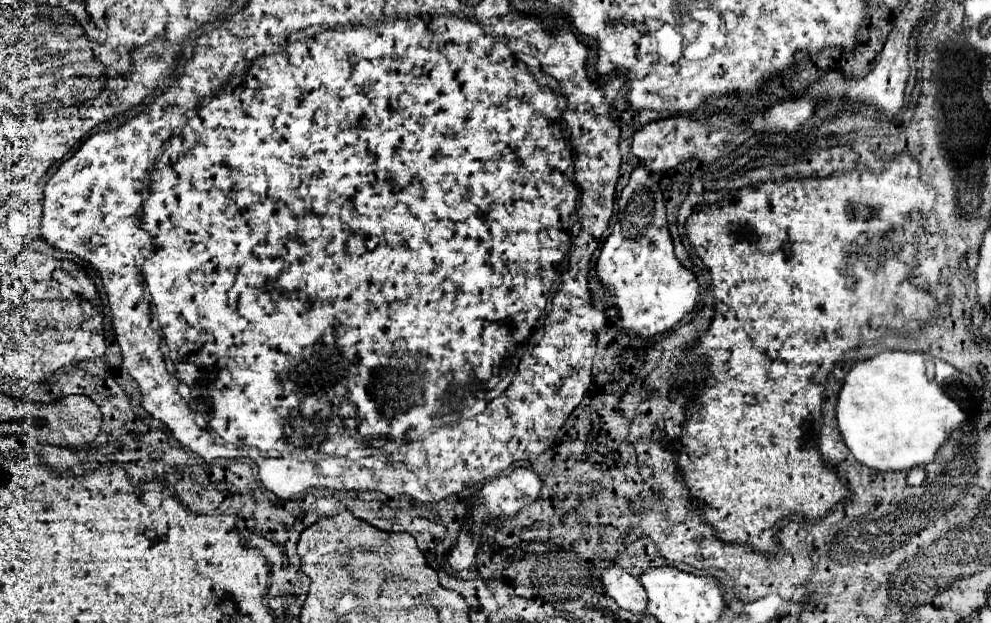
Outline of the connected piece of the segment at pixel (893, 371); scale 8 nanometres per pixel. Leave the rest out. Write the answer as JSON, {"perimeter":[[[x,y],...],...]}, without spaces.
{"perimeter":[[[905,351],[879,353],[863,363],[857,363],[845,377],[837,403],[837,423],[843,441],[855,459],[879,471],[909,471],[915,465],[933,463],[939,447],[947,441],[951,431],[963,425],[967,419],[967,413],[963,411],[961,399],[957,395],[973,397],[973,393],[969,393],[973,387],[975,385],[967,375],[931,355]]]}

